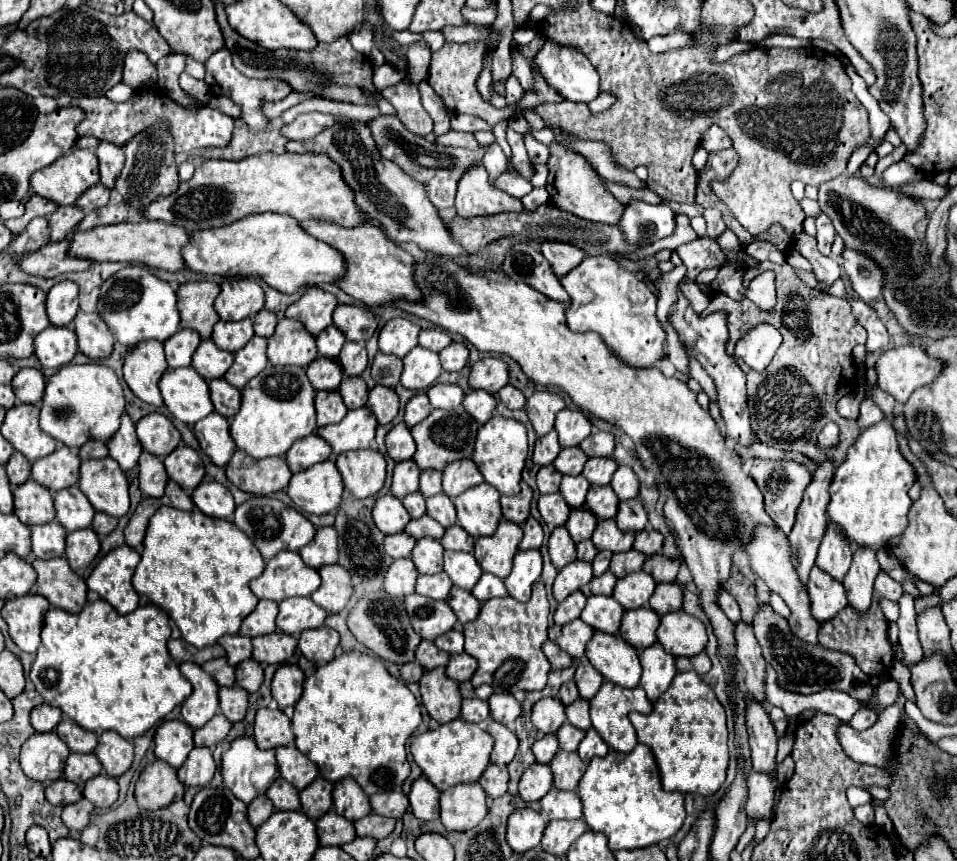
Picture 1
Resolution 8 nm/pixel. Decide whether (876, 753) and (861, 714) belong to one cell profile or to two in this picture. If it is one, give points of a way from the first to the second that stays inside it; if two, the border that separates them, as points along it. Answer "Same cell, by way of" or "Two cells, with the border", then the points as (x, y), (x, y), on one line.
Two cells, with the border (848, 722), (855, 729), (855, 731), (866, 731), (866, 729), (871, 729), (877, 723), (878, 716)

